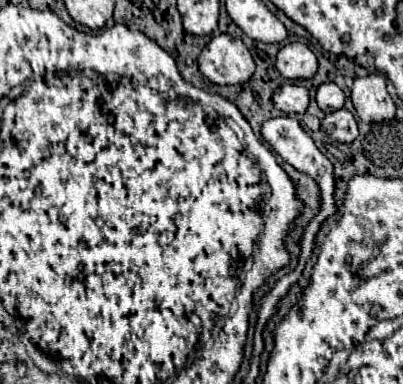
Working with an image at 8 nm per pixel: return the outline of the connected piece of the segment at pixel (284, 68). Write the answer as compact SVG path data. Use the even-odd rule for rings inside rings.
M291 42L279 50L275 66L287 80L313 78L313 74L317 72L317 58L305 44Z

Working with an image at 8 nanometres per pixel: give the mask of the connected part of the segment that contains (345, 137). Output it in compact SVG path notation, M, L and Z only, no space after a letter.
M345 108L327 114L327 116L323 118L321 126L323 126L323 130L325 130L333 140L345 142L345 144L353 142L353 140L357 138L357 134L359 134L359 132L357 132L357 122L355 122L353 114L347 112Z

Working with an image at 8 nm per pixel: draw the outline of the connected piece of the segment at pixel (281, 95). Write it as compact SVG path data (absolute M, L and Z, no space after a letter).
M283 84L279 90L273 94L273 104L277 110L285 114L305 114L309 106L309 92L303 86L297 84Z

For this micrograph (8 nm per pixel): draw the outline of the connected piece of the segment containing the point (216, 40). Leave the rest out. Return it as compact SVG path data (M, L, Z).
M217 34L199 54L199 72L217 86L243 84L255 72L255 62L241 40Z

